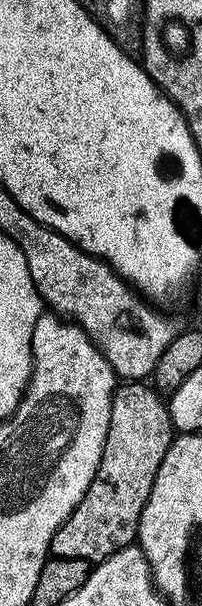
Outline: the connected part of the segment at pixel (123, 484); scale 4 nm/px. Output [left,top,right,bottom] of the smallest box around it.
[51,382,174,564]

